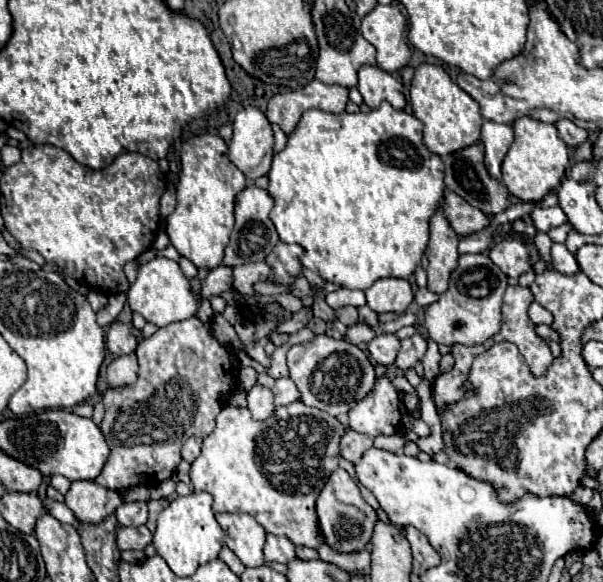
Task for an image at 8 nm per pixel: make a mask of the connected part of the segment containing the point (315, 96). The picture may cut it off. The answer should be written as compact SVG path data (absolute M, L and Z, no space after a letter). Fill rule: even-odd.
M320 80L308 82L304 88L276 94L268 102L268 120L272 124L278 124L286 136L294 132L298 126L298 120L302 118L302 112L310 108L318 108L324 112L344 112L348 102L348 88L344 86L328 86Z

